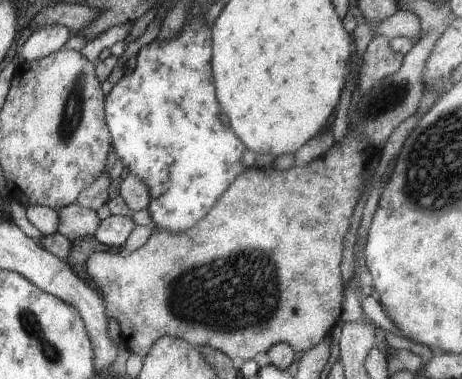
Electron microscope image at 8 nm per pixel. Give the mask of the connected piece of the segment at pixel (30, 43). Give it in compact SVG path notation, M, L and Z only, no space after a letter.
M56 24L32 31L24 41L20 52L21 58L26 62L36 61L64 47L64 44L69 40L71 30L66 26Z

